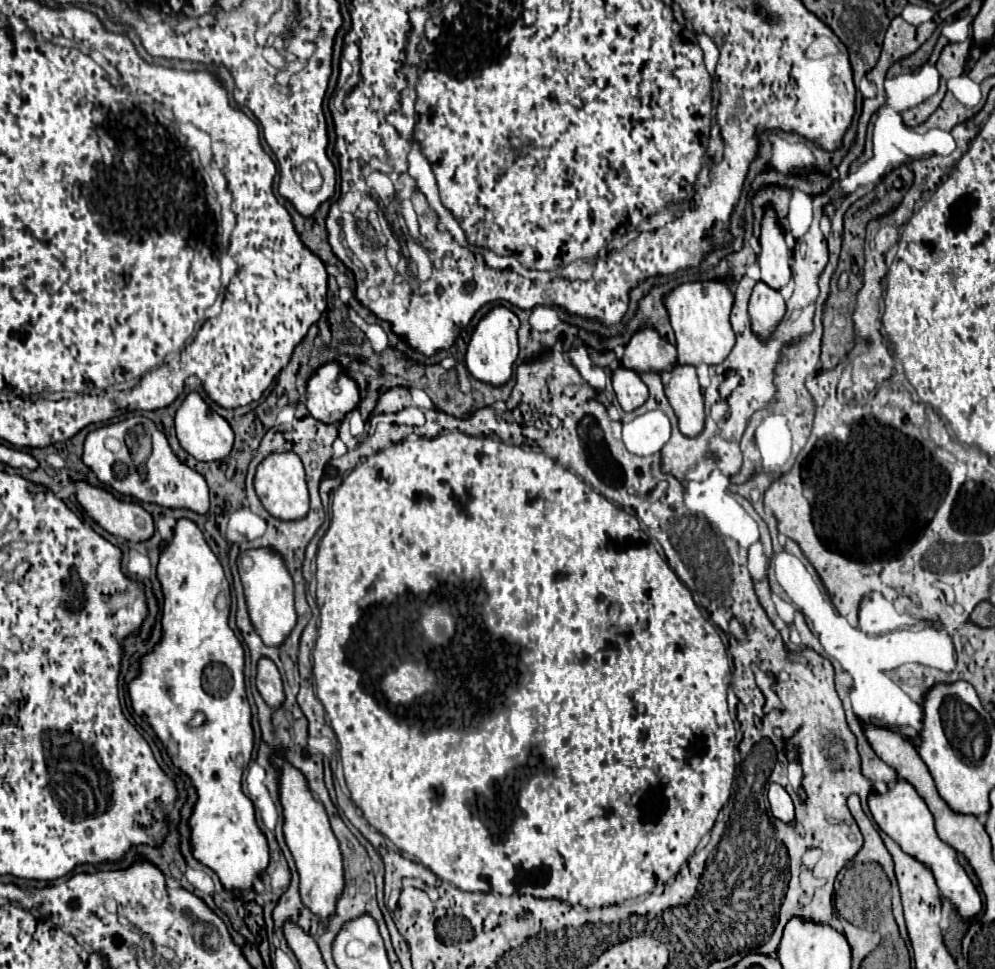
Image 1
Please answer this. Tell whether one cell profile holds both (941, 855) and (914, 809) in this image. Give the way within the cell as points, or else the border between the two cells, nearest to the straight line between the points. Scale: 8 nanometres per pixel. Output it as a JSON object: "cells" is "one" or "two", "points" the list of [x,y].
{"cells":"one","points":[[930,839]]}

